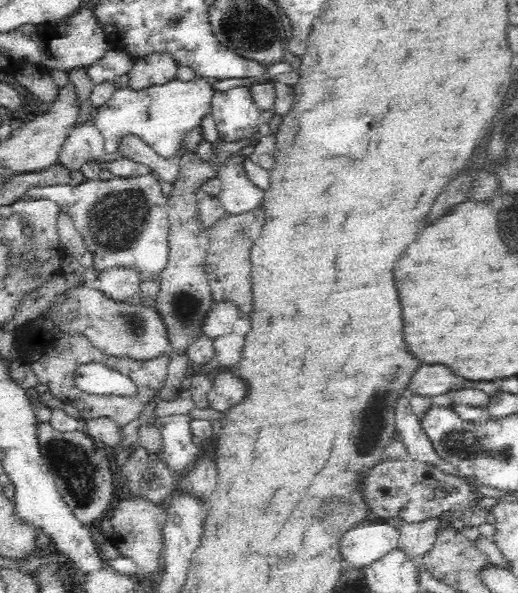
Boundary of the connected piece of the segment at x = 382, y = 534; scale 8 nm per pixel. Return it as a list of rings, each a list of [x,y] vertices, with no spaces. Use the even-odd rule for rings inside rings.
[[[359,522],[339,540],[339,554],[351,568],[365,568],[397,549],[399,532],[386,523]]]

